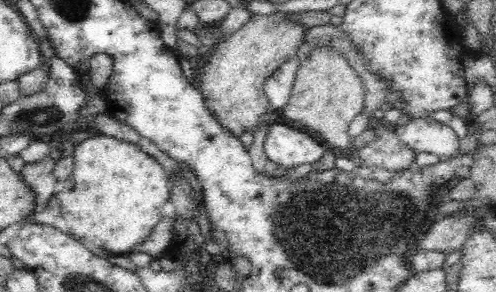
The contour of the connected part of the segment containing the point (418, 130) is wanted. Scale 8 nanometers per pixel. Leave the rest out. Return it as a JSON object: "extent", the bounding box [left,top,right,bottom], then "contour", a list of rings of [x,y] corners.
{"extent":[398,116,460,160],"contour":[[[429,116],[414,119],[400,127],[398,138],[416,153],[428,152],[440,160],[459,152],[460,138],[454,130]]]}

